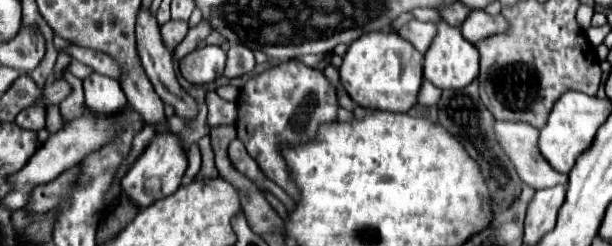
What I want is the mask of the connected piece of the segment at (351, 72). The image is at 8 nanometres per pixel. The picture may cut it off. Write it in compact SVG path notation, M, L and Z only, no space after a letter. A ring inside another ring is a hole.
M370 33L356 39L340 65L340 83L352 101L366 109L406 113L418 97L422 85L424 55L414 51L410 43L400 39L398 33Z

